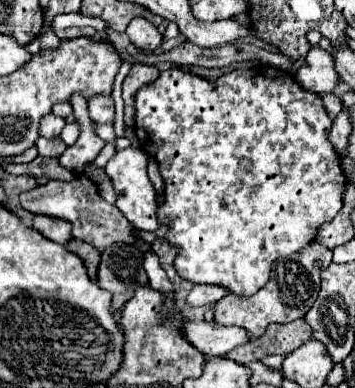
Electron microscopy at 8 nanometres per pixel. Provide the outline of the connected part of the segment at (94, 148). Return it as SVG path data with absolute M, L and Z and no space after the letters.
M74 96L74 100L70 104L74 106L74 118L80 126L80 136L78 136L76 144L66 148L66 152L58 160L64 168L68 168L72 172L82 172L84 164L92 162L98 156L98 152L104 148L106 142L94 130L94 122L88 116L86 100L82 100L82 96Z

